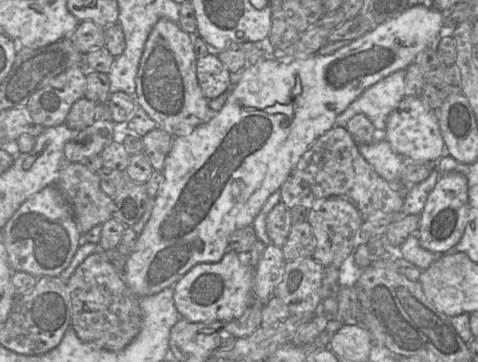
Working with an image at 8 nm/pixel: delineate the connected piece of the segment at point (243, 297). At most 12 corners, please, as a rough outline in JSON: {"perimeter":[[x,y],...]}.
{"perimeter":[[266,246],[255,269],[227,251],[173,285],[191,322],[239,318],[265,304],[282,279],[282,249]]}

